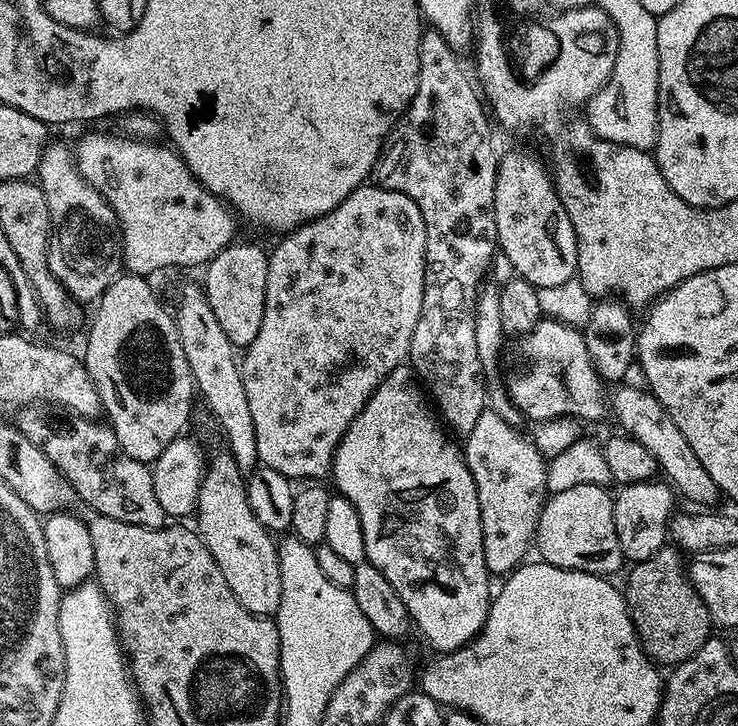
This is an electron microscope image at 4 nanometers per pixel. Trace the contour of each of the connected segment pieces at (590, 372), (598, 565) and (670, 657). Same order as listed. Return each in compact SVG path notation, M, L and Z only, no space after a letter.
M542 318L528 332L517 335L506 352L506 371L502 383L508 389L512 405L520 411L521 417L528 416L535 422L575 418L577 421L596 420L604 412L604 388L602 379L595 370L594 362L587 352L584 333L579 327L563 324L557 320Z
M578 485L568 490L551 493L540 510L540 521L536 527L535 551L540 551L539 559L545 564L559 568L569 568L575 572L592 572L595 576L611 577L611 572L626 564L626 557L618 542L618 530L614 526L613 497L609 489L598 485Z
M665 546L650 559L633 563L631 567L626 587L628 613L632 615L645 654L660 666L686 662L710 639L714 625L702 598L688 580L681 549Z

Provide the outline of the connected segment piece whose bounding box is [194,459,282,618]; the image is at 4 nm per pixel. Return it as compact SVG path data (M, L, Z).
M216 460L213 464L211 461L207 465L196 499L195 527L214 562L218 562L222 578L226 578L226 586L234 590L238 602L242 602L242 606L246 606L246 610L255 616L272 618L279 613L282 602L282 574L276 553L277 541L273 533L264 528L258 518L254 518L254 510L250 510L245 473L239 471L235 463L225 460Z

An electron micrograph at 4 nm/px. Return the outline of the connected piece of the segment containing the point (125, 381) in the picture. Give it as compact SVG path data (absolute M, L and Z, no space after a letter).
M121 274L100 296L95 305L88 341L84 344L82 359L90 378L100 395L103 415L112 433L118 438L120 452L146 465L151 465L185 431L188 414L194 400L192 371L182 350L180 335L173 313L164 309L149 281L142 276Z

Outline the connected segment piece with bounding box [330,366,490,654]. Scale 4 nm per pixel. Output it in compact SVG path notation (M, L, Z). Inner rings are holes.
M401 366L395 368L382 383L374 390L374 394L366 402L366 406L356 415L354 422L341 438L340 444L332 455L332 471L330 480L336 483L335 491L345 496L354 510L358 510L358 518L362 520L362 538L364 539L364 554L369 564L373 564L390 582L390 586L402 598L402 606L406 606L408 619L422 635L428 639L432 648L437 648L437 653L453 652L463 648L482 630L482 626L488 617L488 605L490 603L490 591L488 592L488 579L490 573L484 557L484 543L482 542L482 518L478 506L478 490L474 486L474 478L470 474L468 464L464 461L463 451L456 448L448 441L448 436L443 432L441 421L434 415L417 377L411 367Z

